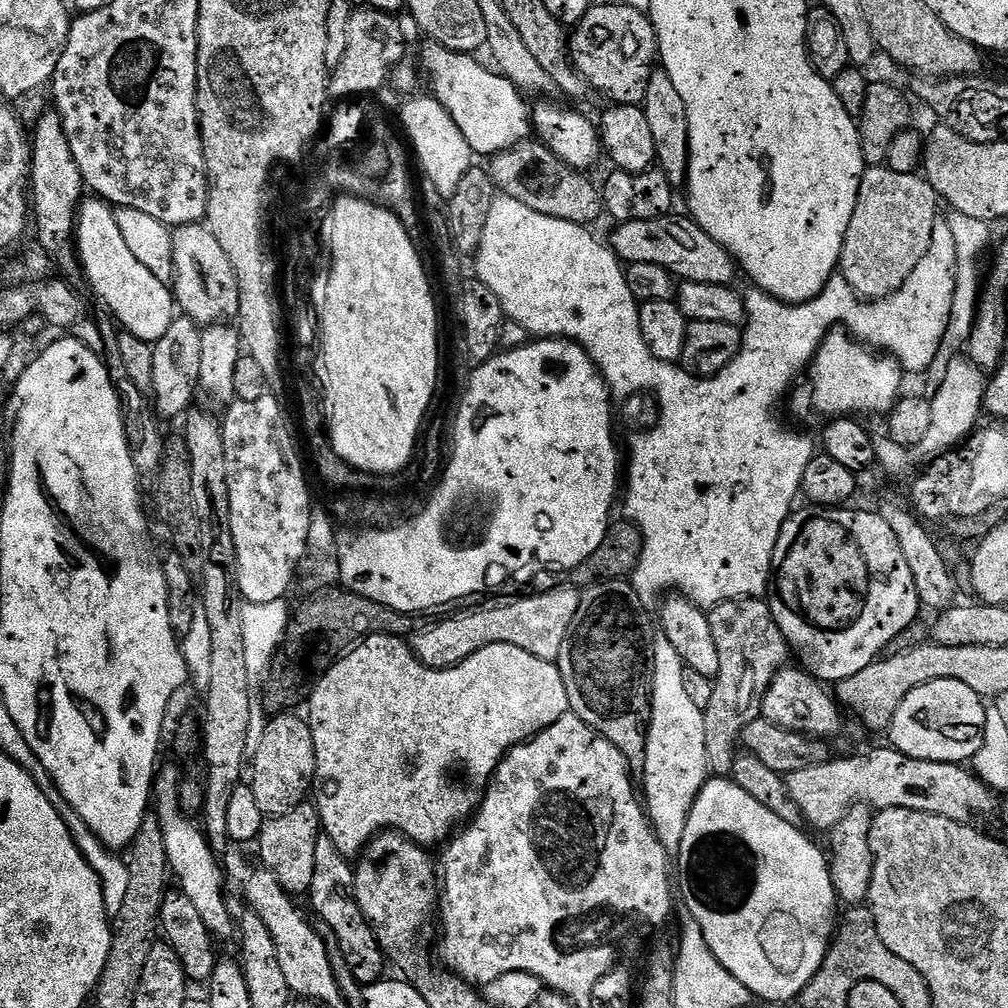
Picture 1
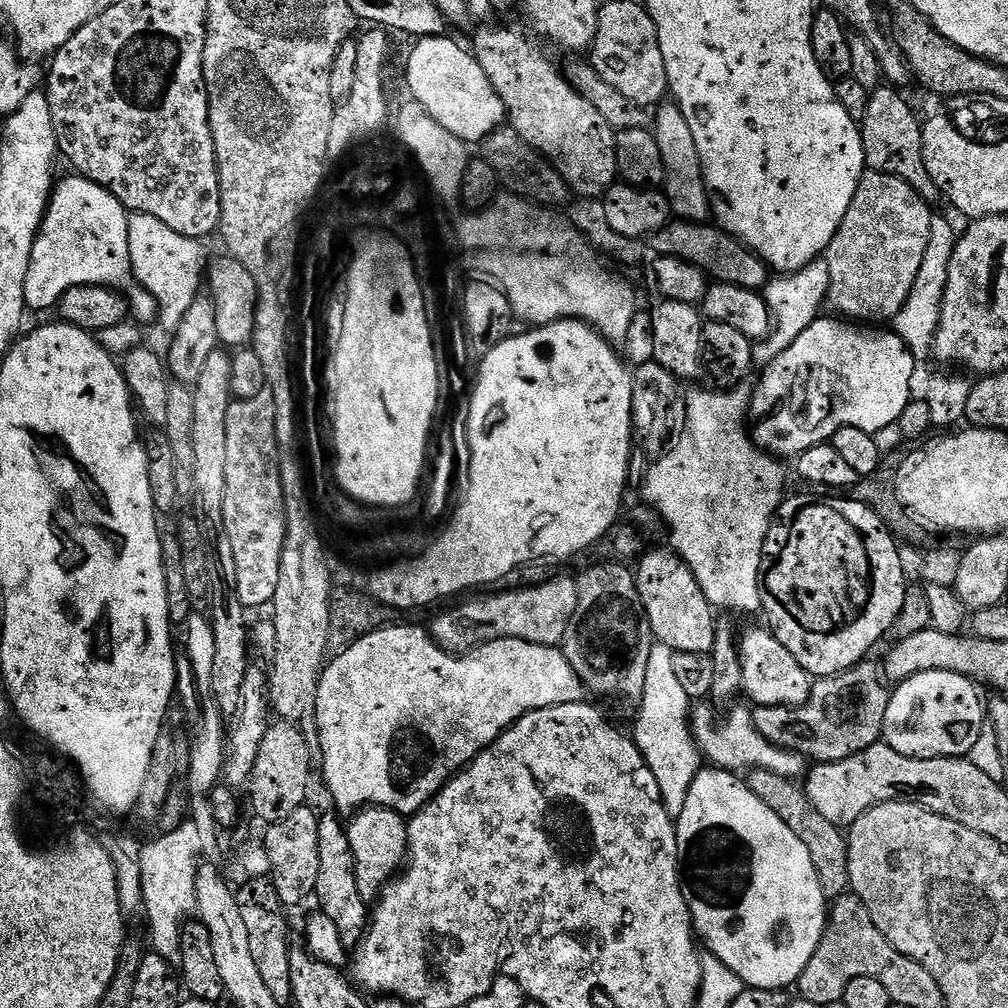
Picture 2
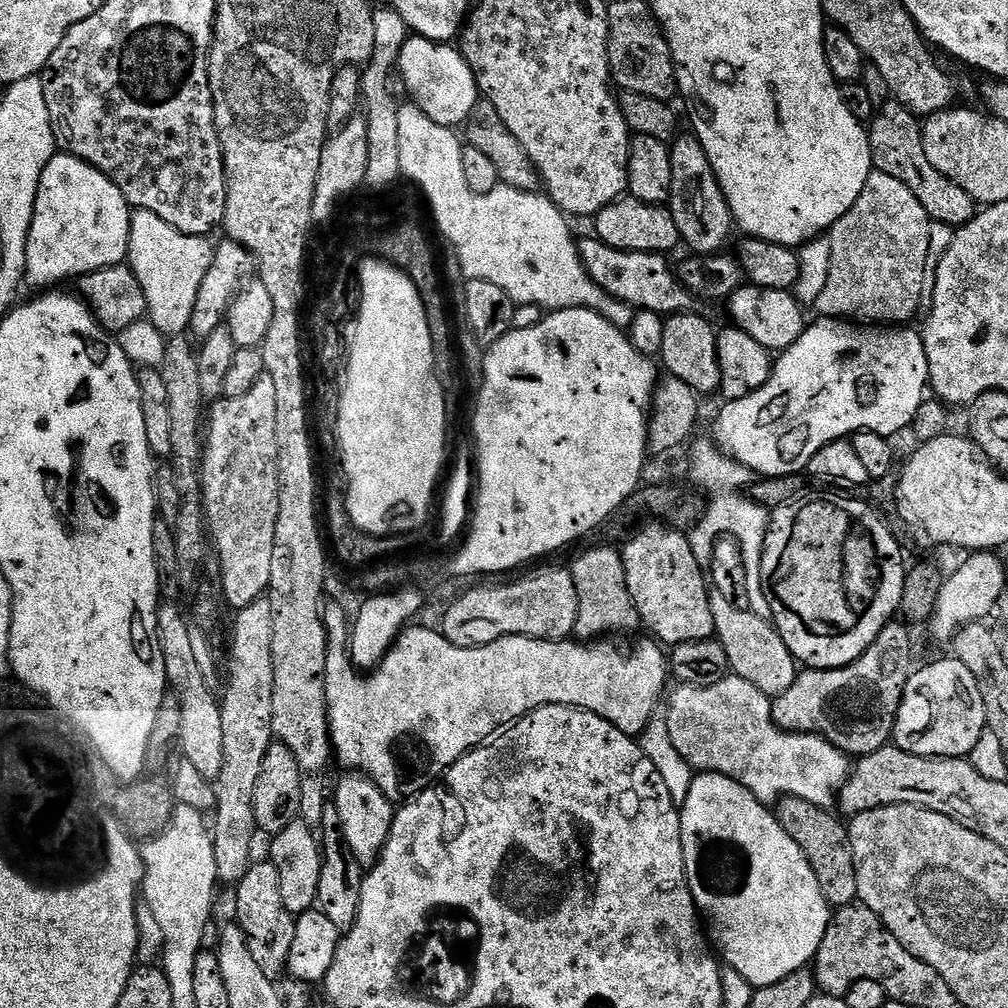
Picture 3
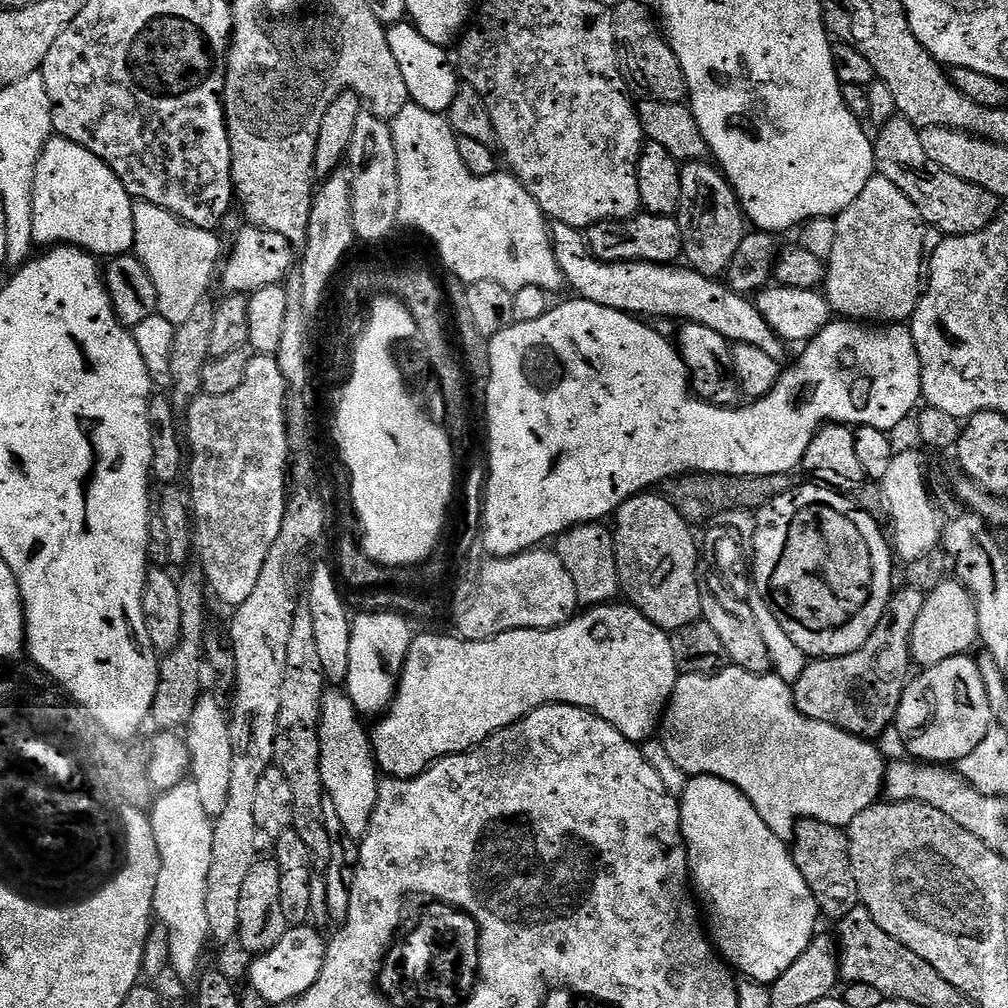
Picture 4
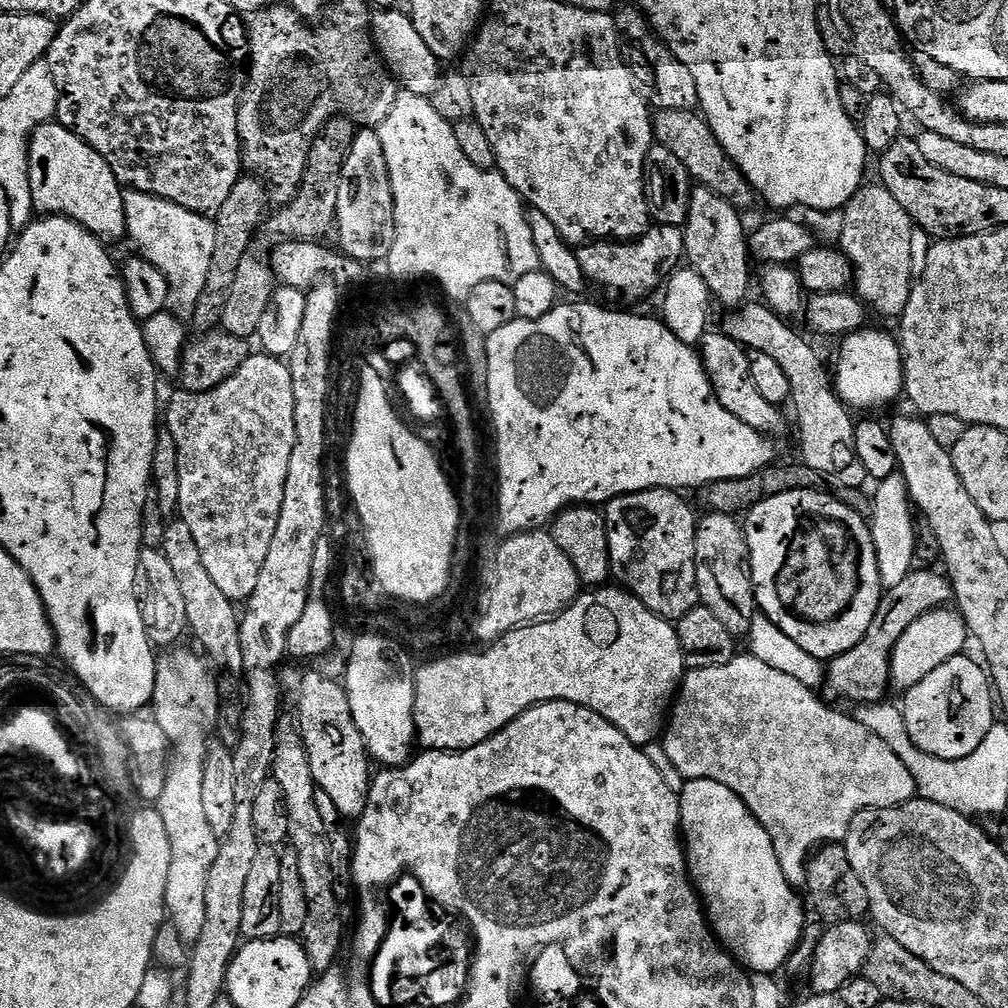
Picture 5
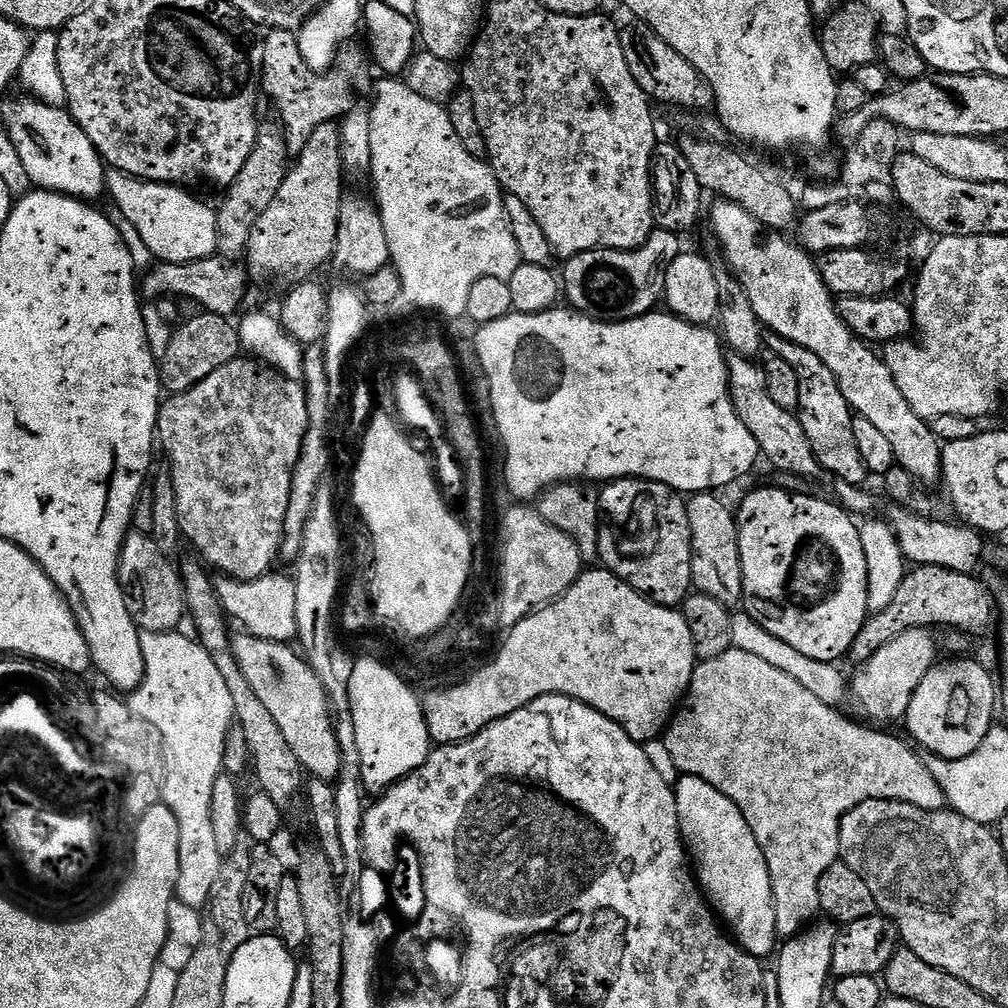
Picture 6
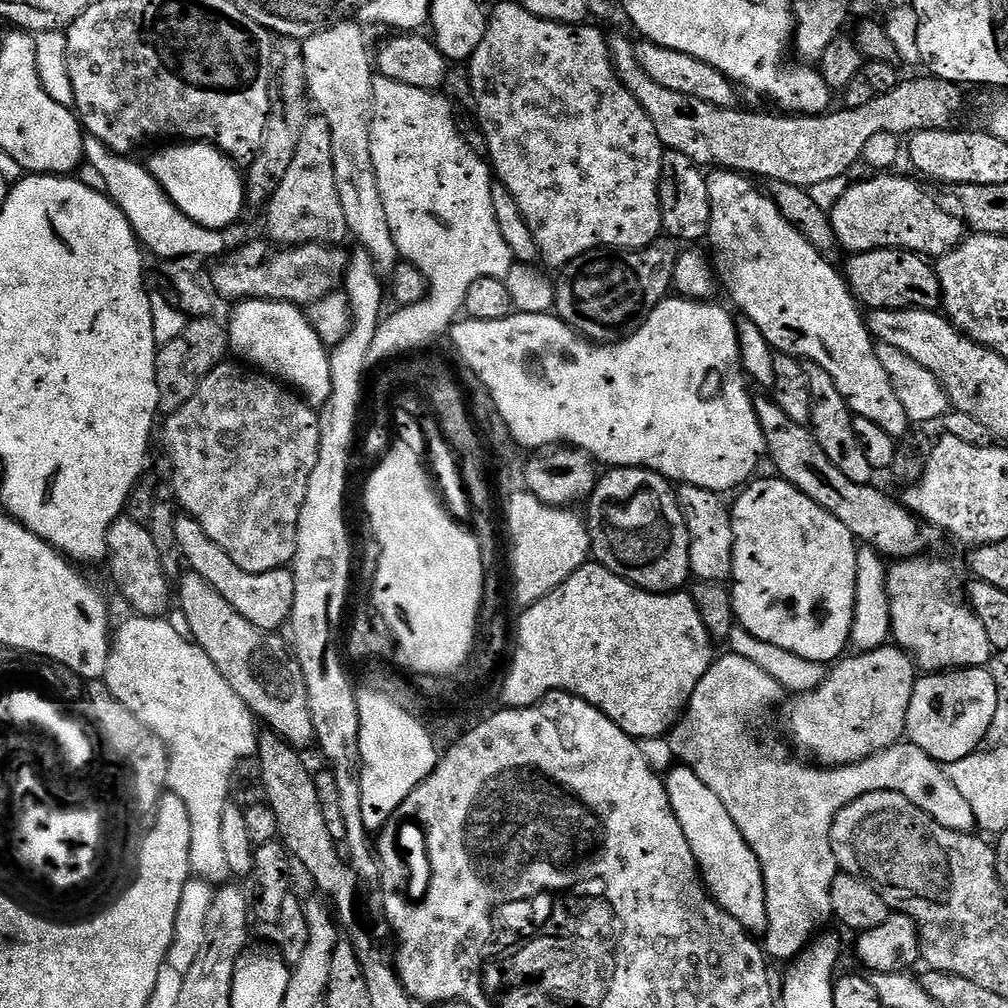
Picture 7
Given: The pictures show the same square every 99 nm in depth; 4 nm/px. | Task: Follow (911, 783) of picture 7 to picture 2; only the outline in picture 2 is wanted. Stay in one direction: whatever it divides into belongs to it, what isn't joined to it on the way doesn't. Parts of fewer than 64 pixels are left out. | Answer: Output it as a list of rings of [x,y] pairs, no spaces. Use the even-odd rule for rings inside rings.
[[[700,708],[691,713],[690,727],[696,738],[703,759],[709,765],[733,774],[747,774],[753,770],[770,770],[770,774],[780,774],[789,778],[805,775],[806,761],[796,752],[774,746],[758,734],[752,717],[752,708],[736,708],[725,720],[719,720],[712,708]]]

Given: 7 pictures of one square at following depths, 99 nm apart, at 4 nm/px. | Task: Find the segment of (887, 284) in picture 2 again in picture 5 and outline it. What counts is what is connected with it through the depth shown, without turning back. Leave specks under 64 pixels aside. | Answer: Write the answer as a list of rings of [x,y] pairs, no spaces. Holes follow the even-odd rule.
[[[868,182],[861,186],[842,211],[846,226],[842,226],[838,247],[852,263],[855,295],[859,296],[861,302],[868,305],[875,315],[877,312],[880,316],[903,316],[906,306],[914,298],[914,225],[910,214],[902,210],[894,194],[890,194],[890,190],[886,190],[879,182]]]

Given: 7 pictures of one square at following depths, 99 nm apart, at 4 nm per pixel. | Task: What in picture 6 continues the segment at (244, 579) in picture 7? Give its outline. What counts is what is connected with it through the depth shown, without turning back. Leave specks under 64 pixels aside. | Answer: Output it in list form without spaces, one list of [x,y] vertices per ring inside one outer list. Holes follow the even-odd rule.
[[[269,574],[257,580],[236,580],[232,576],[221,575],[215,581],[216,593],[225,616],[241,624],[247,635],[263,640],[273,640],[288,644],[297,639],[296,630],[296,585],[293,577]]]

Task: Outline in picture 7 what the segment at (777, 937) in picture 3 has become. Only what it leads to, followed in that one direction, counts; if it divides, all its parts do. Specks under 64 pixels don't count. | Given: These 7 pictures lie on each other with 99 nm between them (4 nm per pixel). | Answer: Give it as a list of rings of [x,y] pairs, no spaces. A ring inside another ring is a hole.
[[[683,766],[673,767],[667,773],[664,785],[670,798],[670,806],[674,810],[674,818],[678,818],[678,826],[682,826],[686,842],[690,842],[690,850],[694,854],[708,895],[718,907],[726,910],[726,914],[730,914],[730,918],[742,922],[747,932],[763,933],[768,925],[768,915],[762,872],[758,860],[754,858],[754,850],[746,846],[742,830],[734,826],[734,818],[730,818],[718,794],[714,794],[714,790],[710,790],[710,786],[706,786],[706,782],[702,782],[702,778],[694,774],[694,770]]]

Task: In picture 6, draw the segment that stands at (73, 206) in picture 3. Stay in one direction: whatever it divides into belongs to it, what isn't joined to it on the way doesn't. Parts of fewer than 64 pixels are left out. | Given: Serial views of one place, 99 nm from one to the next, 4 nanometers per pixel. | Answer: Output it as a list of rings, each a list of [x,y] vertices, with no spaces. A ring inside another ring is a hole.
[[[23,98],[16,100],[2,116],[8,126],[8,137],[26,166],[29,181],[37,189],[46,192],[61,192],[63,196],[74,196],[85,202],[96,202],[106,192],[106,165],[94,150],[90,138],[74,122],[64,108],[42,104],[38,100]]]

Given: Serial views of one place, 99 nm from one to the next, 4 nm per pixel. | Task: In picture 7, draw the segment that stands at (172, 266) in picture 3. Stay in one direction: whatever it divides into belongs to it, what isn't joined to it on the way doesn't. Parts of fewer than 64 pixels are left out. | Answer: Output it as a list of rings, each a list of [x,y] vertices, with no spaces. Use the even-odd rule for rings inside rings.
[[[88,136],[84,141],[84,160],[102,174],[106,182],[106,195],[126,214],[137,240],[149,253],[160,256],[161,261],[182,259],[183,256],[220,258],[225,255],[223,231],[207,228],[182,214],[178,206],[165,194],[143,163],[136,158],[119,156],[111,152],[98,138]]]

